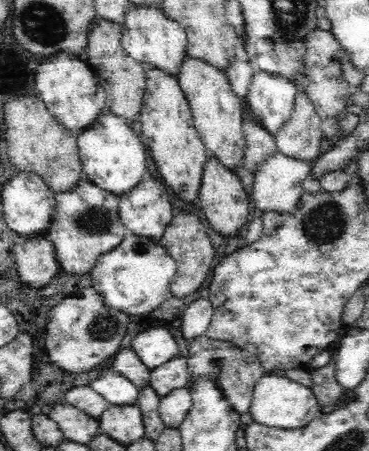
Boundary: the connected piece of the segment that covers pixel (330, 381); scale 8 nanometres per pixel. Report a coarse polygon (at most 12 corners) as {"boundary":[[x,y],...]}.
{"boundary":[[334,358],[308,368],[321,414],[340,408],[345,390],[335,377]]}

